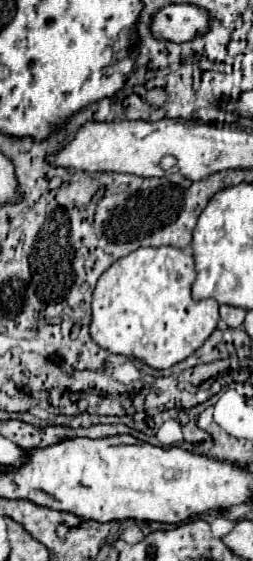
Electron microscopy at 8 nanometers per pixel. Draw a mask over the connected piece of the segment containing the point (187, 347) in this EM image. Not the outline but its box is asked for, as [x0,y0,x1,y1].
[93,247,219,369]

